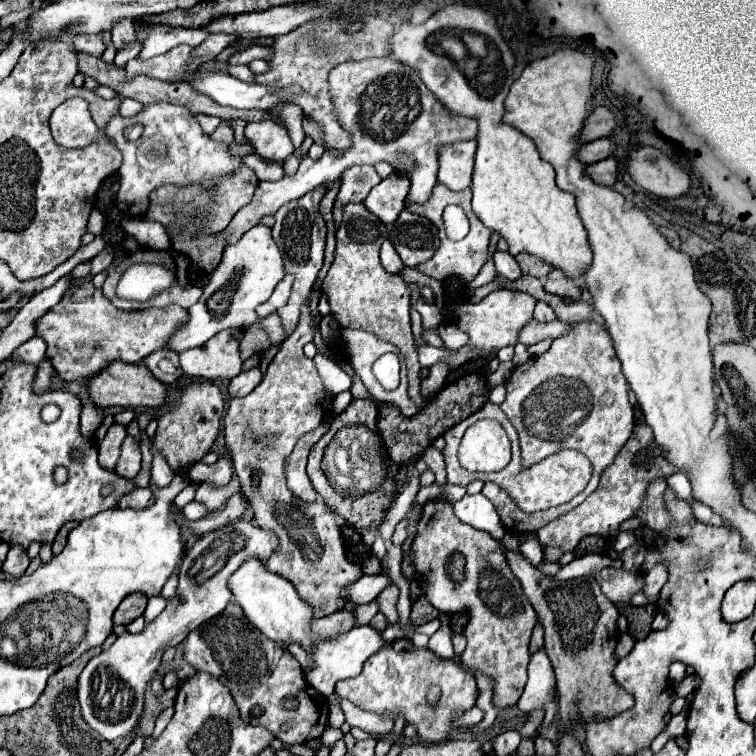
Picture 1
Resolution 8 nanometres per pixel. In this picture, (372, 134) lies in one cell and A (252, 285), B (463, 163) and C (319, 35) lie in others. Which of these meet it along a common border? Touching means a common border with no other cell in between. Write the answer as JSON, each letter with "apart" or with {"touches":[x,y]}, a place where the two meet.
{"A":{"touches":[242,234]},"B":{"touches":[446,146]},"C":{"touches":[330,100]}}

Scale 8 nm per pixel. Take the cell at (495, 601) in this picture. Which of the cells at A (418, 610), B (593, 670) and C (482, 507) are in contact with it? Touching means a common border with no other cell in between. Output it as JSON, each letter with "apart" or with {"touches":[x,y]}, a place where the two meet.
{"A":{"touches":[429,603]},"B":{"touches":[520,585]},"C":{"touches":[472,525]}}

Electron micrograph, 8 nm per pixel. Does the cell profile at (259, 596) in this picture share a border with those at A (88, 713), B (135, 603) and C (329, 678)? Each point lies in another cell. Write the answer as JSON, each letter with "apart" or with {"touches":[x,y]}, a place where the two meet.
{"A":{"touches":[236,570]},"B":"apart","C":{"touches":[313,647]}}

